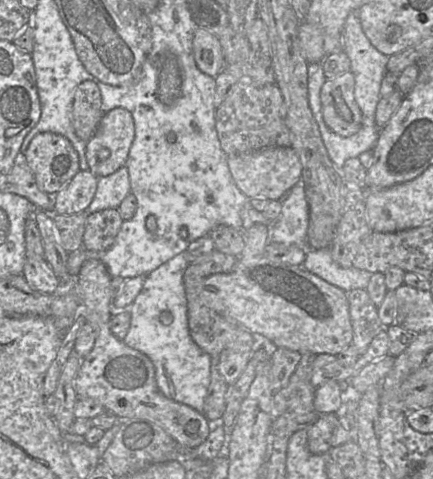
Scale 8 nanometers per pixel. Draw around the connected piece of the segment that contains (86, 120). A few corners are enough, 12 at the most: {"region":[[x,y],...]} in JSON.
{"region":[[96,82],[74,91],[71,123],[86,141],[103,116]]}

